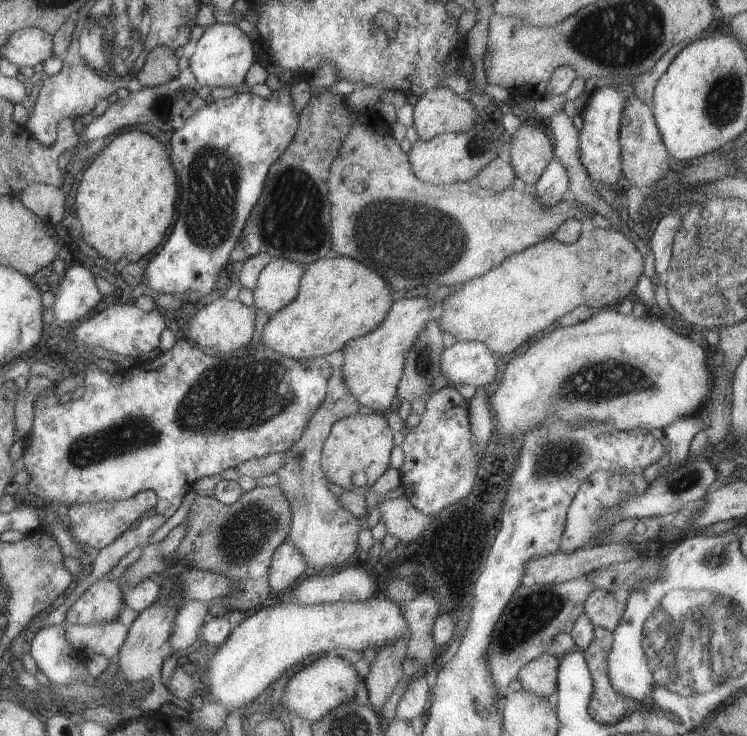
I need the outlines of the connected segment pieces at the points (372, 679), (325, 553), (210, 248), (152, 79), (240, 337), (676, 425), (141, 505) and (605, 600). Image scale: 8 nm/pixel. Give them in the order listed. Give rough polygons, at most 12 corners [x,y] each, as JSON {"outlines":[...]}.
{"outlines":[[[409,635],[376,651],[364,668],[369,707],[382,706],[404,675]],[[341,368],[285,451],[289,542],[313,570],[349,563],[362,521],[327,490],[331,425],[361,404]],[[286,85],[173,130],[177,218],[142,282],[195,304],[229,268],[299,115]],[[154,47],[135,75],[141,87],[176,79],[178,59]],[[209,301],[185,338],[215,352],[249,344],[255,308]],[[683,416],[662,432],[670,464],[689,460],[691,438],[705,428],[703,416]],[[156,494],[71,504],[68,530],[76,543],[101,550],[119,538]],[[593,589],[583,614],[593,628],[613,632],[623,607],[613,594]]]}

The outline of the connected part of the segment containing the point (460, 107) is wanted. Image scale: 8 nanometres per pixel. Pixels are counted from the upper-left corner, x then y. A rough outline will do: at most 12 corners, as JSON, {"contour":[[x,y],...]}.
{"contour":[[438,85],[414,104],[413,127],[427,142],[473,129],[468,100]]}

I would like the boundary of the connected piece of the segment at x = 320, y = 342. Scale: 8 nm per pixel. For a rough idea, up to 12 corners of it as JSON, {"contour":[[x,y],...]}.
{"contour":[[330,254],[259,342],[293,360],[342,350],[393,304],[381,274]]}

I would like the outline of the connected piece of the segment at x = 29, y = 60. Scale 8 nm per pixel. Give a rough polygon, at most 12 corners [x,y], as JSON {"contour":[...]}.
{"contour":[[34,27],[13,32],[1,57],[32,68],[51,56],[52,37]]}

